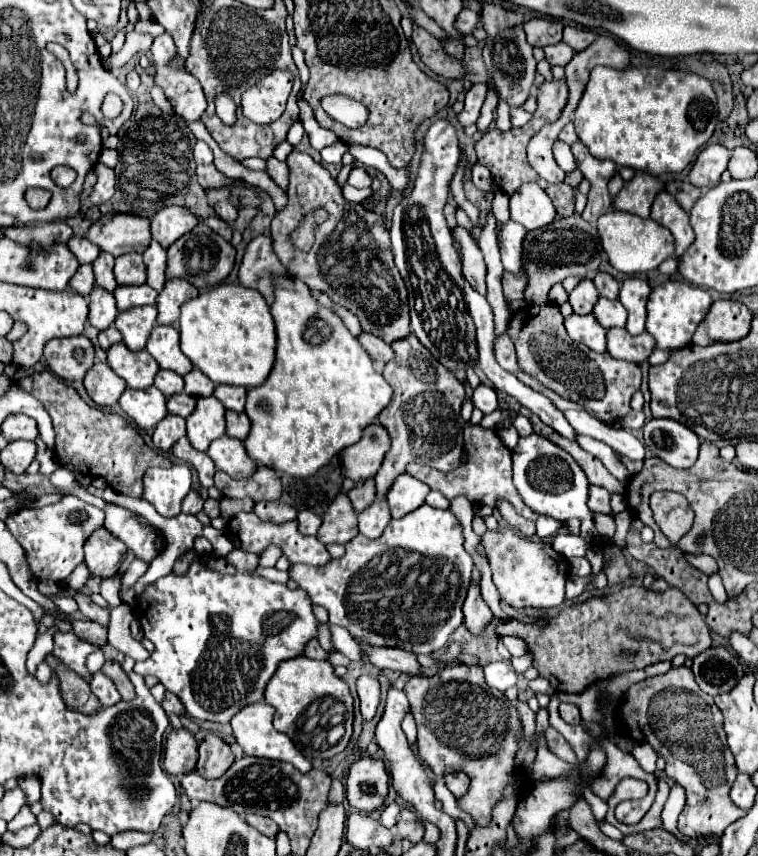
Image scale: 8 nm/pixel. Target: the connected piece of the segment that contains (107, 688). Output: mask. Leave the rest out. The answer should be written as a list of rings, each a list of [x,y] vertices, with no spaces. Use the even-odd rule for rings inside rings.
[[[101,671],[93,673],[89,683],[91,683],[91,691],[101,701],[103,707],[111,707],[111,705],[115,705],[115,703],[121,701],[121,695],[119,695],[115,683],[105,673],[101,673]]]

